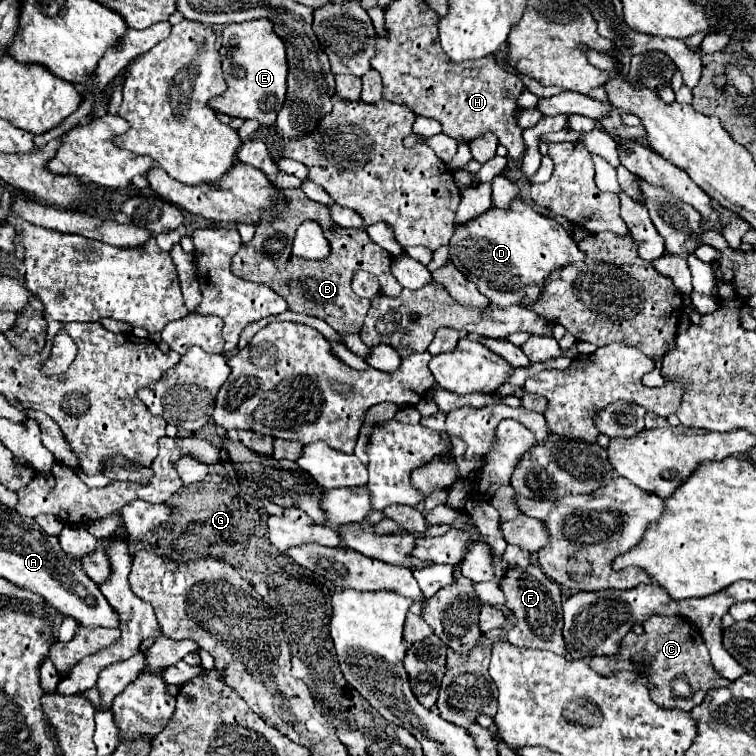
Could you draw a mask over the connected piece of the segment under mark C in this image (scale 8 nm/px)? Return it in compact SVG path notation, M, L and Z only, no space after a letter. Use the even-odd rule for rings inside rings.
M651 616L645 624L645 634L637 636L627 632L621 640L621 648L613 656L591 656L589 666L599 674L609 674L615 670L635 670L653 680L651 700L661 708L681 708L689 712L693 706L701 704L711 688L727 686L729 680L715 672L709 650L701 638L701 632L679 616Z

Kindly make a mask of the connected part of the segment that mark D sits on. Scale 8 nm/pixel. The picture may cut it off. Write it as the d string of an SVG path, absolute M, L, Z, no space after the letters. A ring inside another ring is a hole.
M517 200L517 204L511 204L507 210L491 208L485 216L481 216L481 220L457 226L449 242L449 250L449 258L455 268L465 272L483 296L501 308L531 308L541 296L551 272L561 270L571 262L585 260L585 252L577 248L577 242L561 224L535 212L523 200Z

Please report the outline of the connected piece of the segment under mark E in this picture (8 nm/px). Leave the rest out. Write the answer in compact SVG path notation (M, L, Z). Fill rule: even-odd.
M251 20L241 24L229 24L221 36L221 60L223 74L227 80L227 90L215 96L209 106L217 112L229 114L233 118L255 118L263 126L275 122L277 112L285 104L287 94L287 74L289 64L285 58L285 44L275 34L269 20Z

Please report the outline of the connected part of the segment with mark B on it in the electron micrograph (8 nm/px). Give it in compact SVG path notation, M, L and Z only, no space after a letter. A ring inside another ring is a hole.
M301 188L283 190L283 192L285 198L289 200L289 212L285 212L281 220L275 220L271 224L257 224L253 242L241 246L241 250L231 262L231 270L243 280L253 280L279 292L279 296L287 302L291 312L321 318L339 334L359 334L367 310L371 308L371 300L353 294L351 276L355 270L369 270L379 278L381 284L379 294L389 298L399 296L403 288L397 282L397 278L393 278L389 252L383 250L379 244L375 244L365 230L337 226L331 218L329 208L309 200ZM305 220L315 220L323 226L325 238L331 244L329 258L313 262L313 260L303 260L291 252L295 230Z

